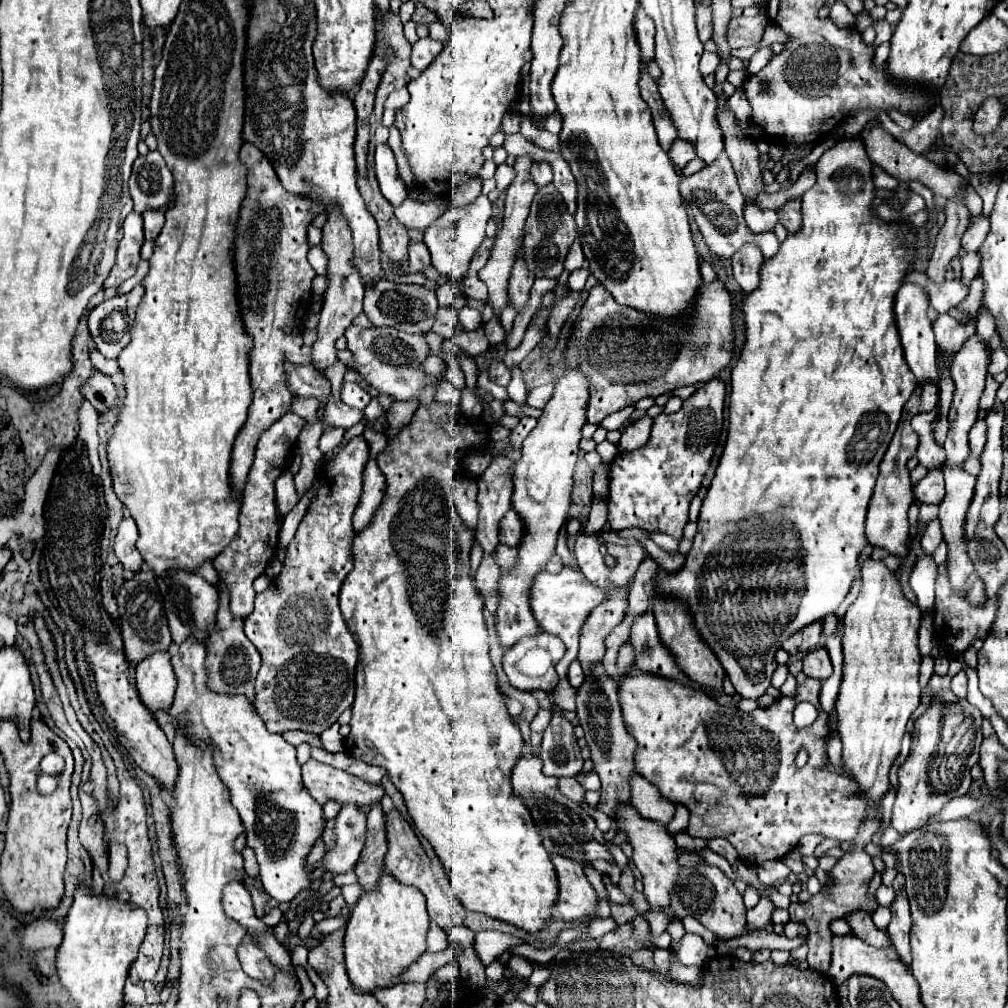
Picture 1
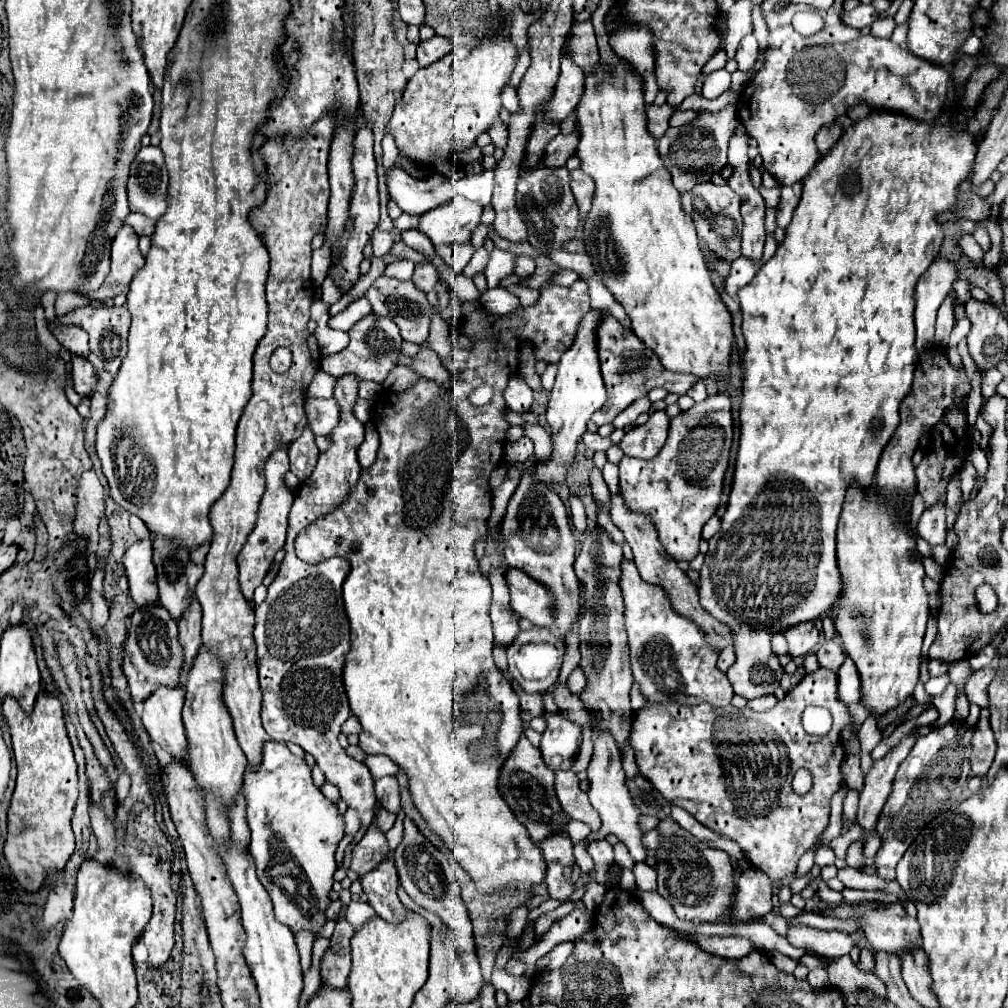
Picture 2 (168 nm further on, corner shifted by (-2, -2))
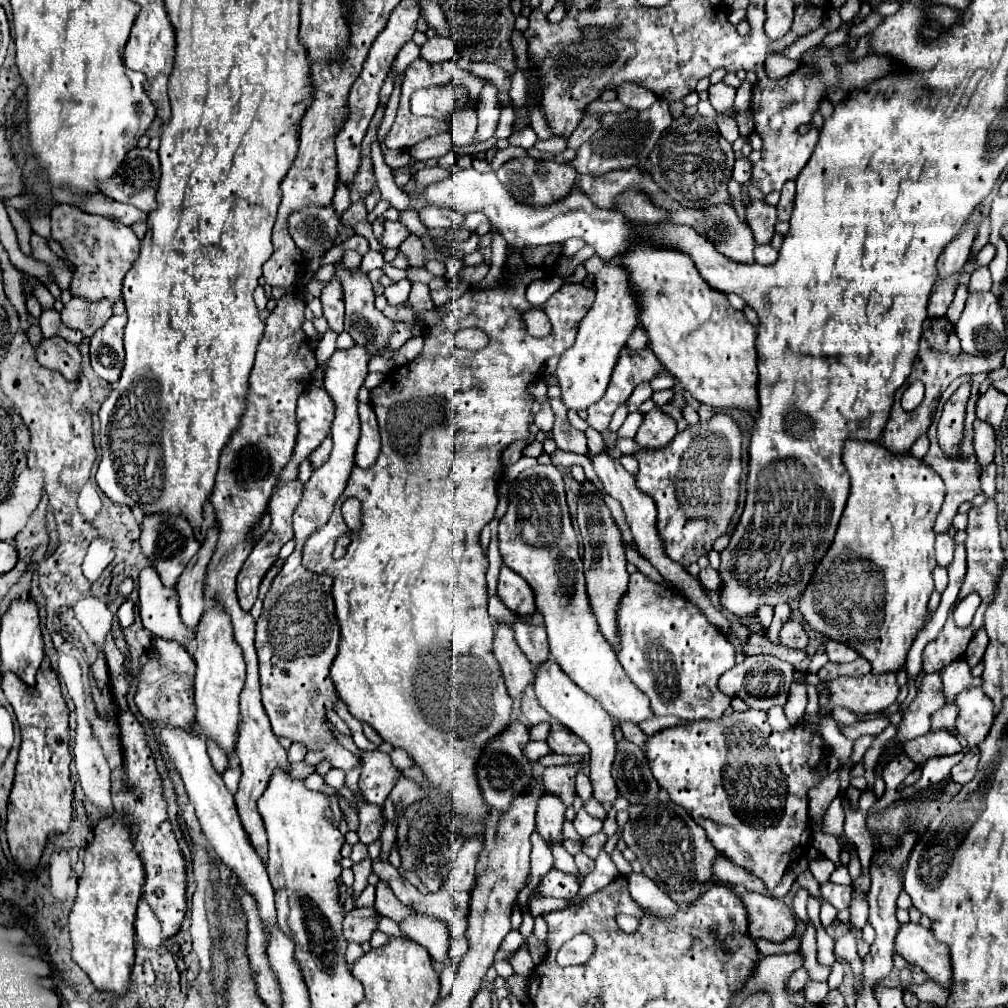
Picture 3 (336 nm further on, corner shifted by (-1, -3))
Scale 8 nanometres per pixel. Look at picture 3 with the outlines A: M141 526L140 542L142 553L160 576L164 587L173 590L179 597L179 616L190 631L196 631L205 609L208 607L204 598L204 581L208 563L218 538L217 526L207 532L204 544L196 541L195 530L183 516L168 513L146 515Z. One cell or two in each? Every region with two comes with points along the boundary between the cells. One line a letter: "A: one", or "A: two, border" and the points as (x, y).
A: two, border (201, 545), (185, 565), (177, 579), (175, 590)

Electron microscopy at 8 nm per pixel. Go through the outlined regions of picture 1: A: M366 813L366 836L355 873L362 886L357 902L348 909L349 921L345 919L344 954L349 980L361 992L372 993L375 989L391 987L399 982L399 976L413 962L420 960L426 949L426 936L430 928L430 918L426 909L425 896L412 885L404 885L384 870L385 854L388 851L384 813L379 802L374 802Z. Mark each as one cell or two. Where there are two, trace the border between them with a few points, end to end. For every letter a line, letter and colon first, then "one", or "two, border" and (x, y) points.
A: two, border (384, 870), (376, 879), (372, 889), (362, 890)

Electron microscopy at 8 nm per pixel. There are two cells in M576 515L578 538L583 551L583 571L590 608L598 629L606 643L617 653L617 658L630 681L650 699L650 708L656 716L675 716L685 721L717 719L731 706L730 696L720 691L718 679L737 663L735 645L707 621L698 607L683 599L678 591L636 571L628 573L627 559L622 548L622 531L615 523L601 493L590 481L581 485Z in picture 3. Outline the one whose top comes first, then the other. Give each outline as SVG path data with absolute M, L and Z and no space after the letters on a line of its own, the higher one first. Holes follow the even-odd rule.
M590 481L581 485L577 504L576 530L578 530L578 538L580 538L583 551L581 560L583 560L585 586L590 608L593 610L598 629L606 643L610 644L610 647L617 652L621 644L621 633L618 627L619 605L623 601L631 576L626 570L627 559L621 543L622 531L615 523L615 518L612 517L601 493Z
M636 571L629 578L629 585L620 602L618 627L621 644L617 658L630 681L650 699L650 708L656 716L675 716L685 721L717 719L731 706L730 696L720 691L718 679L737 663L735 645L707 621L698 607L683 599L678 591Z

